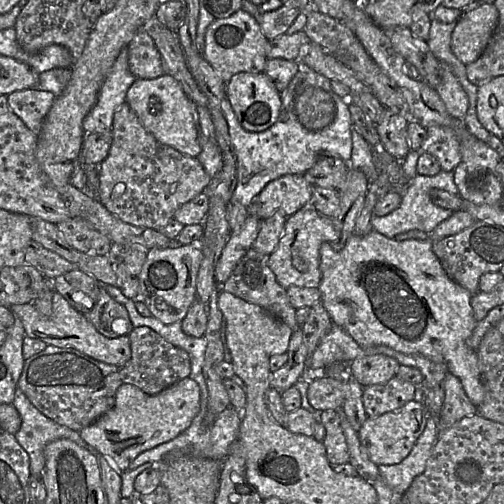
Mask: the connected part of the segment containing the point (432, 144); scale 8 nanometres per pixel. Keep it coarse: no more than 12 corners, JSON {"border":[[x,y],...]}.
{"border":[[432,126],[419,151],[443,171],[461,161],[455,131]]}

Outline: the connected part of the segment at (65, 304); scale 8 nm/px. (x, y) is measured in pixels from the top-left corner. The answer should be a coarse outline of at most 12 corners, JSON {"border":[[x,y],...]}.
{"border":[[58,292],[44,317],[9,307],[26,335],[107,364],[131,358],[128,336],[108,338]]}

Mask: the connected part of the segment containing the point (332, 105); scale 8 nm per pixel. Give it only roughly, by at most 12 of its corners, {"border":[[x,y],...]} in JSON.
{"border":[[301,68],[276,122],[246,131],[225,96],[245,208],[320,155],[349,163],[350,106]]}

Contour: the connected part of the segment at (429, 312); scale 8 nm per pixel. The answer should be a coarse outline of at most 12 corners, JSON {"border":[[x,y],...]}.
{"border":[[371,230],[320,247],[318,289],[361,347],[444,364],[484,399],[473,294],[436,241]]}

